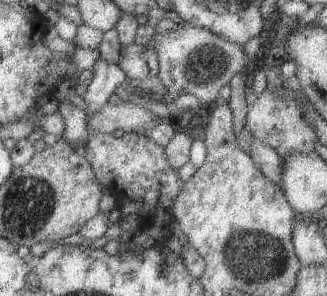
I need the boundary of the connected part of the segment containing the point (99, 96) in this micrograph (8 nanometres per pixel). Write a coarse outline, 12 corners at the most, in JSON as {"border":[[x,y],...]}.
{"border":[[101,56],[83,97],[87,117],[94,117],[127,75]]}

